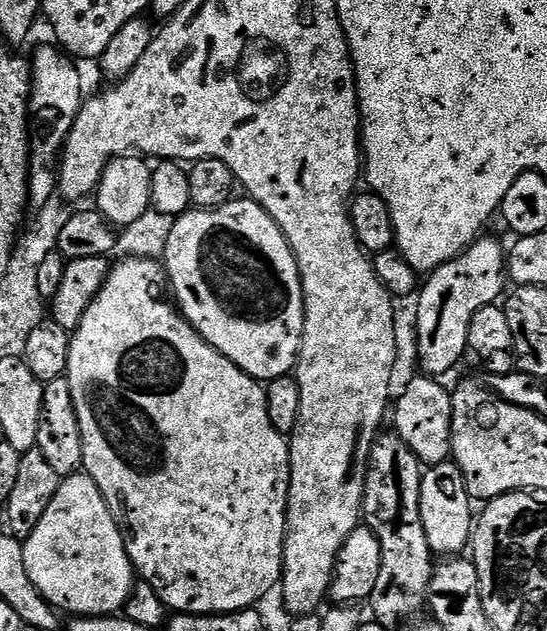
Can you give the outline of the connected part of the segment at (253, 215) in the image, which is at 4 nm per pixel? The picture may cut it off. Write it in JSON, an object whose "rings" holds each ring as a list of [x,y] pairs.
{"rings":[[[249,196],[240,198],[232,200],[215,210],[191,208],[185,214],[177,215],[173,219],[171,235],[168,236],[167,240],[167,248],[164,255],[164,273],[168,279],[169,289],[174,289],[174,295],[172,294],[173,301],[176,303],[182,317],[188,320],[188,324],[192,324],[194,331],[205,342],[212,344],[212,348],[216,348],[216,352],[220,352],[225,358],[232,360],[232,364],[236,364],[236,368],[240,368],[248,376],[257,378],[263,384],[269,384],[275,382],[278,378],[287,377],[298,365],[298,353],[300,352],[302,333],[304,332],[302,277],[298,271],[296,256],[292,252],[284,232],[276,224],[276,220],[272,220],[272,216],[268,216],[265,208],[259,202],[254,201],[253,198]]]}

